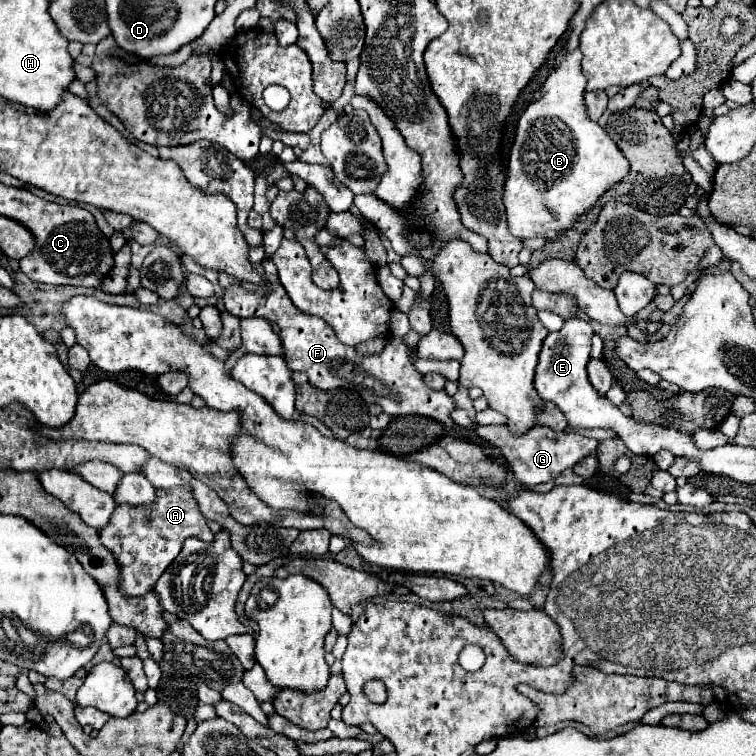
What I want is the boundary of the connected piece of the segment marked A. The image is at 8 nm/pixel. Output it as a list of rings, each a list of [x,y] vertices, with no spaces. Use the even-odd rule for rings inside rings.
[[[175,486],[169,490],[157,488],[155,500],[149,506],[117,504],[109,524],[103,530],[99,530],[101,544],[117,558],[121,570],[119,590],[125,596],[143,596],[151,592],[157,578],[179,556],[183,542],[189,536],[197,536],[205,542],[213,542],[215,538],[203,514],[199,512],[197,502],[189,492],[189,486]]]

